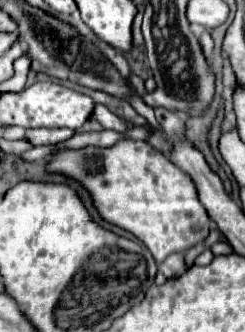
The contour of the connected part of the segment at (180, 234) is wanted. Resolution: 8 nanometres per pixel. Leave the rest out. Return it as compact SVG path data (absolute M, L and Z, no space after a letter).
M120 138L108 148L60 148L48 160L46 170L80 182L88 190L100 218L134 234L144 242L158 264L172 252L184 252L208 236L210 218L196 196L194 184L176 164L148 142Z

